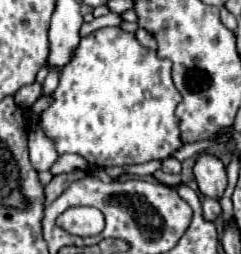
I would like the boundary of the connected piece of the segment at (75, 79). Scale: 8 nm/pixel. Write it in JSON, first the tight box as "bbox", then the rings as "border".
{"bbox":[40,28,182,168],"border":[[[100,28],[80,40],[72,60],[62,68],[52,102],[40,114],[40,128],[54,142],[60,156],[78,154],[90,166],[98,168],[146,164],[150,160],[168,158],[182,146],[178,118],[174,114],[182,96],[172,84],[170,66],[170,60],[162,60],[154,50],[140,46],[134,34],[120,28]]]}

